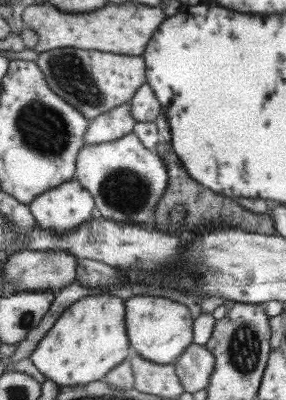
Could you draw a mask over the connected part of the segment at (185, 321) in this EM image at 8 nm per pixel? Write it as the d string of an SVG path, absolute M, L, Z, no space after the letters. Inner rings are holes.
M133 296L126 300L128 336L133 352L165 365L179 359L194 343L195 320L187 305L162 296Z

